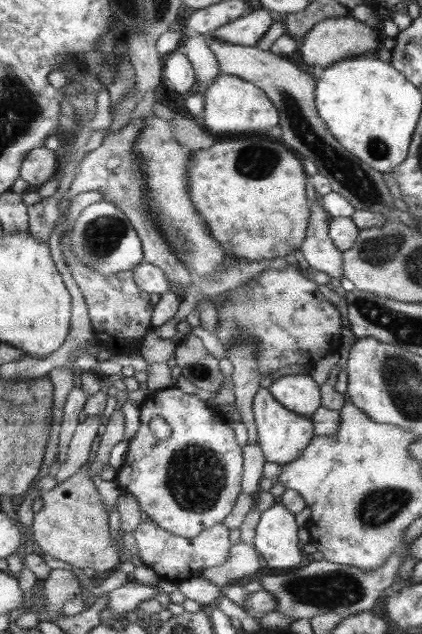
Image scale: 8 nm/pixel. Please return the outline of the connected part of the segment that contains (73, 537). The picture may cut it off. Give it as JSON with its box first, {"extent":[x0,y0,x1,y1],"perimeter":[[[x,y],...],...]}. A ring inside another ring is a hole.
{"extent":[32,464,120,576],"perimeter":[[[87,464],[76,474],[48,492],[42,492],[44,506],[32,518],[32,532],[42,554],[50,555],[72,567],[94,569],[99,576],[120,566],[117,545],[110,541],[109,514],[100,500],[100,494],[90,479]]]}

